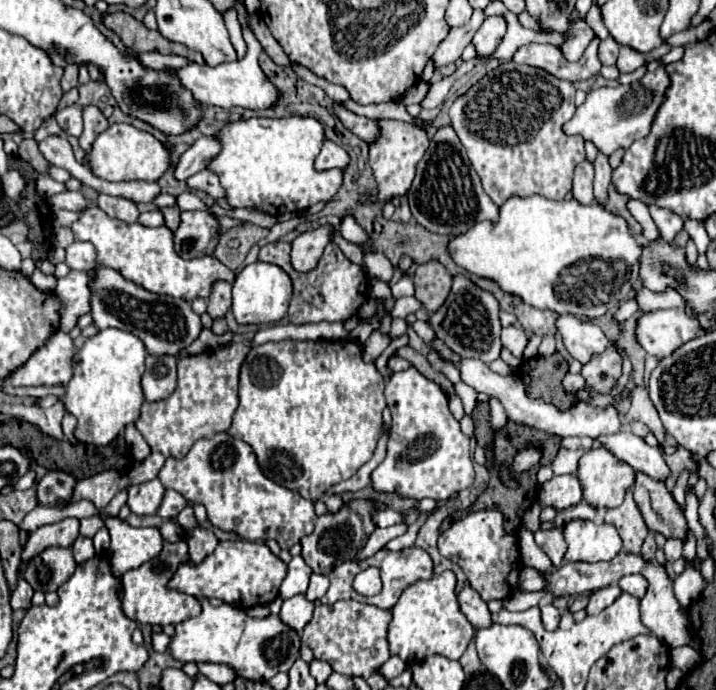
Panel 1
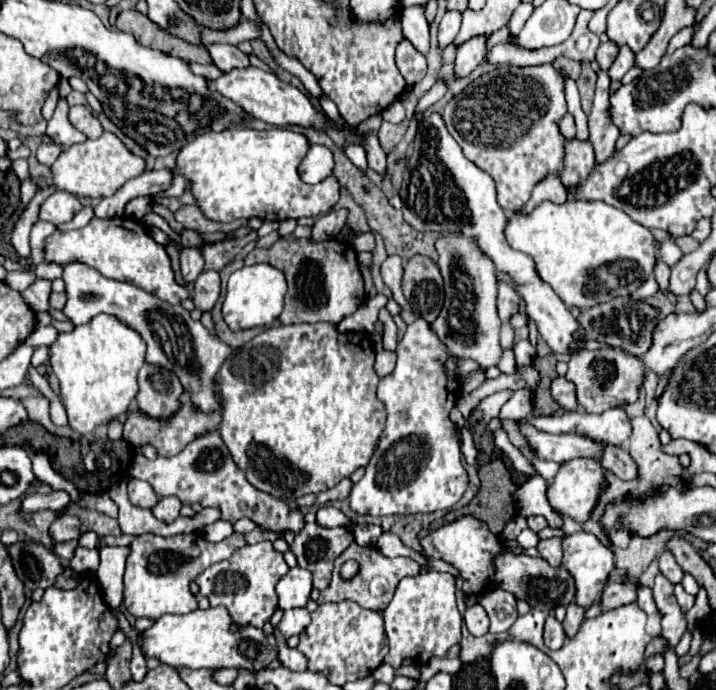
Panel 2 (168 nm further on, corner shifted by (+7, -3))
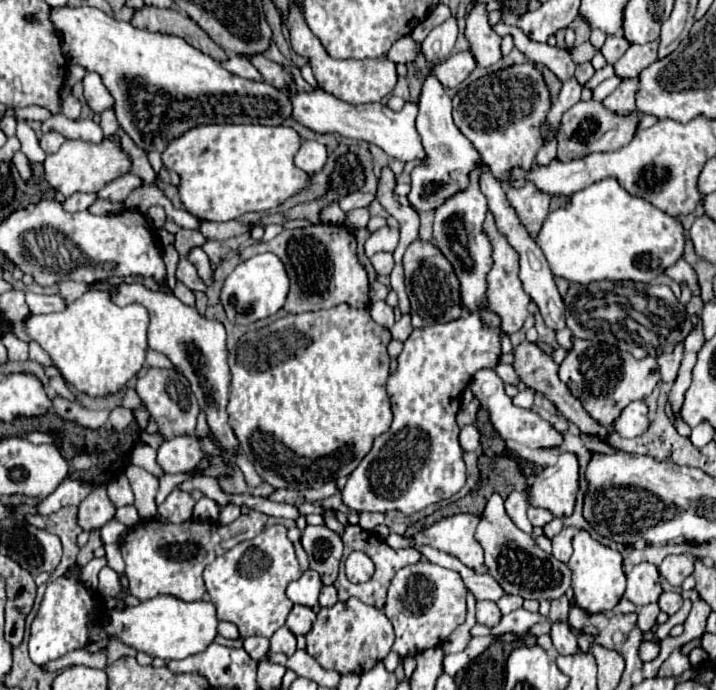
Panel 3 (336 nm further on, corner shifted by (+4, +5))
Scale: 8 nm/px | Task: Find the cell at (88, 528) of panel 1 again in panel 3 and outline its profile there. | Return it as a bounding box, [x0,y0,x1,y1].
[104,544,124,576]

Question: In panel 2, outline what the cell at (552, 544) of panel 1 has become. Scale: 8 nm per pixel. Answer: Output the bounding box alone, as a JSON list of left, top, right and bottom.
[537,538,563,568]

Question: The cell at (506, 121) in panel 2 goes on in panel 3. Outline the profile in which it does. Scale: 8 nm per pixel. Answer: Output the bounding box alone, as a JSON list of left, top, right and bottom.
[452,62,550,182]

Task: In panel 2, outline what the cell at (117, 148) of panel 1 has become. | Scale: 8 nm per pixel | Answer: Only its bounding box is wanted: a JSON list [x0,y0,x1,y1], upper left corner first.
[51,132,145,198]

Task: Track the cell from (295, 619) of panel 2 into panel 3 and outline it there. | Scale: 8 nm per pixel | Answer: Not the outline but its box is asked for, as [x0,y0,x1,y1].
[286,604,316,636]

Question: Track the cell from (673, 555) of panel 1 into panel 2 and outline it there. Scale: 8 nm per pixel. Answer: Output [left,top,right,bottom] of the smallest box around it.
[659,550,683,584]

